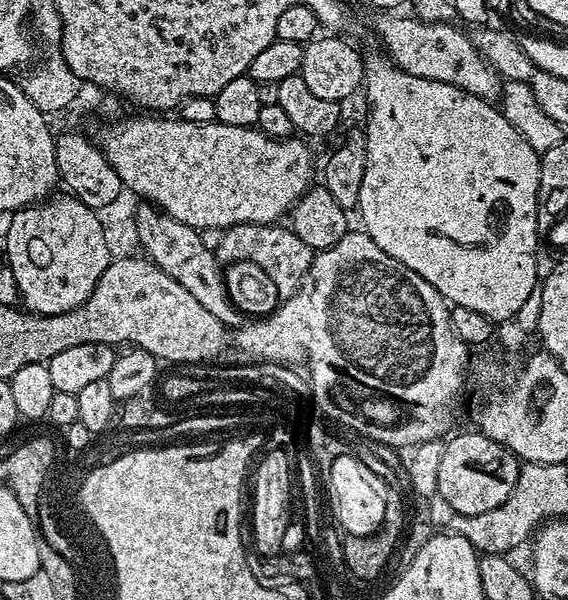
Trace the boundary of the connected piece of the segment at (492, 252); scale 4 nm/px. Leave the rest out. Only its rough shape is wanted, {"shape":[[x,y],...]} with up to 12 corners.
{"shape":[[364,55],[367,235],[492,322],[539,275],[540,153]]}

